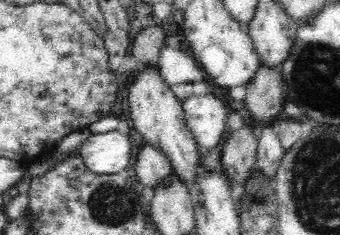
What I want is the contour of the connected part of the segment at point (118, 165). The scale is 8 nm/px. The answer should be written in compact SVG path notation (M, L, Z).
M119 129L91 135L79 147L86 167L97 176L120 173L131 159L131 139Z

